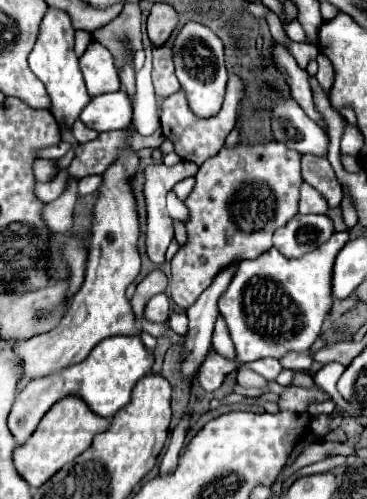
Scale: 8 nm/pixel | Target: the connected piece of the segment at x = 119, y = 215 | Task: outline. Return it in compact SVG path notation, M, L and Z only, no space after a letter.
M132 149L120 151L118 159L102 173L102 183L98 187L98 199L94 205L92 219L92 241L86 267L86 279L82 289L74 295L72 305L64 313L64 319L48 333L36 335L32 339L20 341L16 353L24 359L24 379L36 379L60 371L68 365L84 361L84 357L102 339L112 335L138 335L136 319L132 317L130 303L126 299L126 287L140 273L140 253L138 253L138 209L136 197L130 181L140 171L140 157Z

